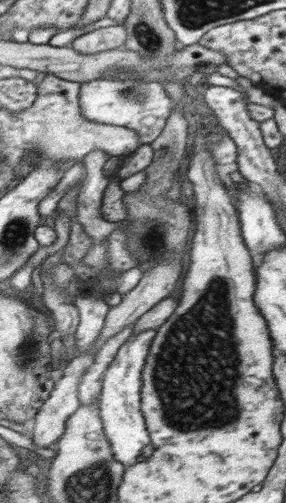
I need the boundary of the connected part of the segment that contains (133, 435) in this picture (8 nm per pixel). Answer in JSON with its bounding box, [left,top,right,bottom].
[99,329,155,466]

